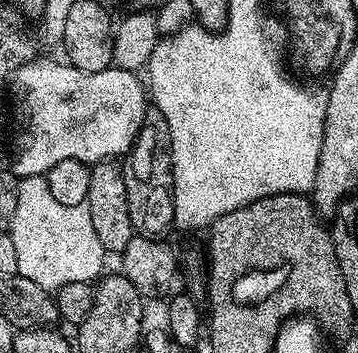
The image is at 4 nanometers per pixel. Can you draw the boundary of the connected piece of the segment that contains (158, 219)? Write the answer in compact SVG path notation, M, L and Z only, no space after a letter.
M156 107L150 108L143 119L143 127L139 127L139 135L133 148L129 150L123 161L123 176L127 183L127 211L131 211L131 223L134 234L142 237L160 238L161 233L173 229L173 164L171 163L171 139L167 131L167 119Z

